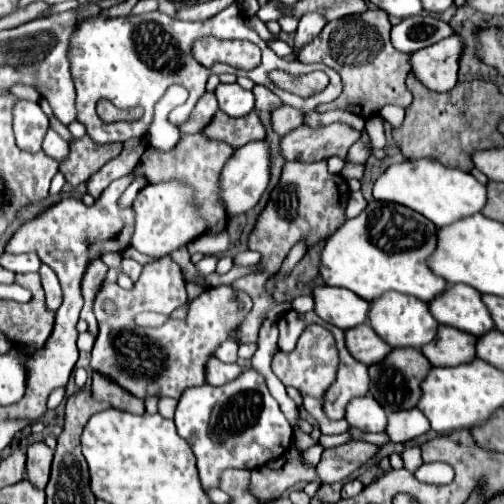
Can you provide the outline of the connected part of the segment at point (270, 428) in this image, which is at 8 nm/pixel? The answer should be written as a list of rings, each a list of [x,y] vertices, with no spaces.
[[[242,372],[224,386],[194,386],[182,392],[176,408],[176,430],[190,444],[204,492],[220,486],[220,474],[228,468],[252,470],[282,456],[292,442],[292,426],[272,398],[260,372]]]

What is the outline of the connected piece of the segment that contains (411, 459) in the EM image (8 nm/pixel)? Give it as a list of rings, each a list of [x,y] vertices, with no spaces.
[[[408,448],[402,452],[402,460],[404,460],[404,468],[408,472],[416,472],[422,466],[422,458],[420,458],[420,448]]]

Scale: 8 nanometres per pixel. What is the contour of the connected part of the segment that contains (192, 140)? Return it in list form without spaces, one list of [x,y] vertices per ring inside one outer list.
[[[186,134],[180,144],[170,152],[158,152],[154,148],[146,148],[142,154],[136,170],[146,172],[146,180],[150,184],[164,182],[164,180],[180,180],[188,182],[196,190],[198,206],[202,208],[202,214],[208,222],[208,232],[218,232],[228,224],[228,214],[224,212],[224,204],[218,198],[220,192],[220,172],[228,158],[234,154],[234,148],[226,142],[218,142],[212,138],[206,138],[204,134]]]

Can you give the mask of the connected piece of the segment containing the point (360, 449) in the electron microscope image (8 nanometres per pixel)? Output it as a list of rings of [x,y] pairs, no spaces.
[[[360,440],[328,448],[324,450],[322,460],[318,462],[318,474],[324,484],[346,480],[352,472],[356,472],[362,464],[366,464],[378,450],[380,446]]]

